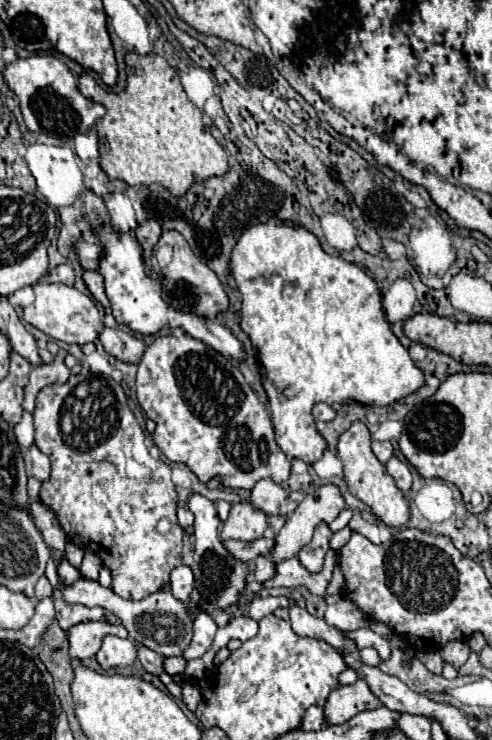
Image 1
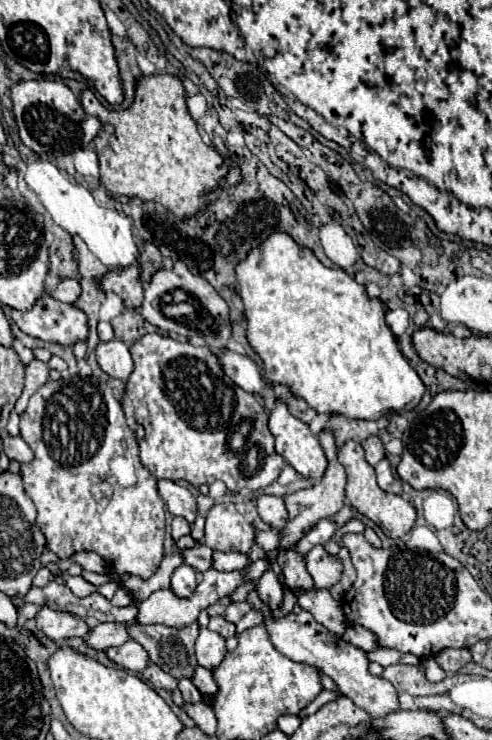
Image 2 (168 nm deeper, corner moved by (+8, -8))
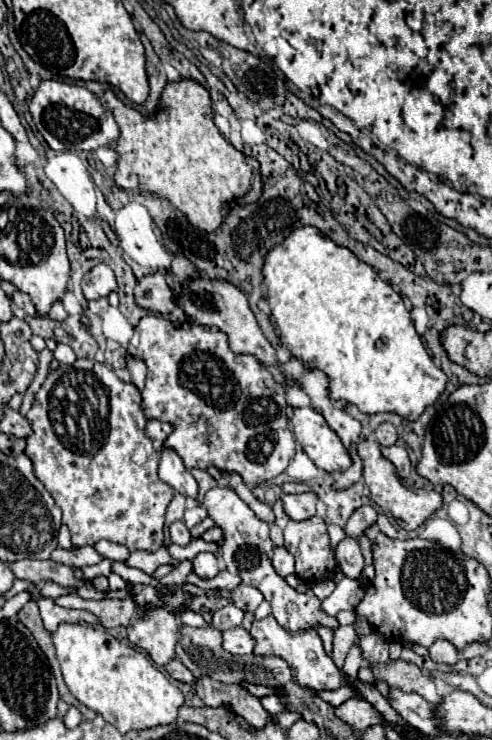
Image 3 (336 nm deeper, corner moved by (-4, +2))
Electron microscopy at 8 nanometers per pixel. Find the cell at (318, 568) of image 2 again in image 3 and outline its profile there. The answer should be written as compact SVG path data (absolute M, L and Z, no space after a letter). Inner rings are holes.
M344 538L344 540L338 544L334 556L336 556L342 572L344 572L348 578L360 578L360 574L362 574L362 570L364 570L364 558L362 558L362 552L360 552L358 540L354 540L354 538Z

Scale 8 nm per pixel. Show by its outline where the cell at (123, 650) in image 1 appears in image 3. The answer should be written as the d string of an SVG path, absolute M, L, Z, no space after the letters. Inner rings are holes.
M150 608L128 624L128 640L146 650L158 666L166 666L174 660L176 644L182 640L180 624L166 608Z

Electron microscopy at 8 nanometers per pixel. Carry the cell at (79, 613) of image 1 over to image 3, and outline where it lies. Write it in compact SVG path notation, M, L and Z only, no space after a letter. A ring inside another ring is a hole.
M40 598L38 600L38 608L40 608L40 616L44 620L44 628L48 632L54 632L56 626L60 622L88 622L98 626L98 616L94 616L88 610L70 610L70 608L60 608L54 600L50 598Z

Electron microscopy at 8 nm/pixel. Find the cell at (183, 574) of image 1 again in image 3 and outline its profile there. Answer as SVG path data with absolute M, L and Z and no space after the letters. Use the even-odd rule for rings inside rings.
M202 552L202 554L198 554L198 556L192 560L192 564L194 564L194 572L196 572L200 578L204 578L204 580L214 578L214 576L220 572L216 554L212 554L212 552Z

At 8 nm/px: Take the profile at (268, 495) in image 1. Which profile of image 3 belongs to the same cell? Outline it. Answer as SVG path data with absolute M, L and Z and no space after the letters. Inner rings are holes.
M304 492L304 494L288 494L282 496L284 510L292 520L308 520L316 514L316 502L318 496L314 492Z

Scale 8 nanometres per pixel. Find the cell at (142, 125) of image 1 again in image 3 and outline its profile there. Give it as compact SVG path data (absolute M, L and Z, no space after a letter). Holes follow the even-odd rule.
M172 82L164 88L164 98L166 108L148 118L122 104L112 90L106 90L100 98L102 106L112 112L120 126L116 186L152 192L178 208L192 226L214 232L228 216L224 210L230 202L238 198L234 204L244 206L260 198L263 187L260 166L252 168L252 158L236 150L214 126L210 94L198 82Z

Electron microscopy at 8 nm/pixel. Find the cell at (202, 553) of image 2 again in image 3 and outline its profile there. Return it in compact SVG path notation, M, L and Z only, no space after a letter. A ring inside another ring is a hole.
M172 522L170 524L170 540L180 544L180 546L186 546L192 540L190 530L184 526L184 522Z

